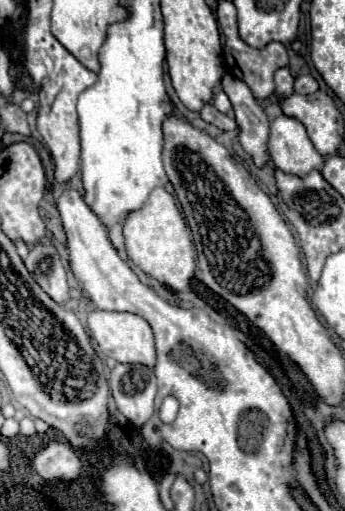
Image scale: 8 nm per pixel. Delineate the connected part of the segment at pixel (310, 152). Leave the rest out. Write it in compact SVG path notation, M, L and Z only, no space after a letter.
M279 115L271 123L269 153L275 167L289 175L305 177L311 169L323 167L323 157L307 139L305 127L287 115Z

